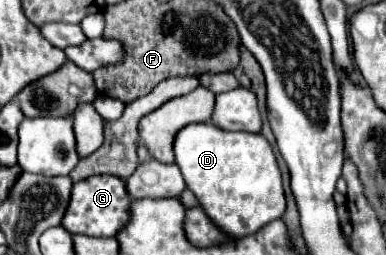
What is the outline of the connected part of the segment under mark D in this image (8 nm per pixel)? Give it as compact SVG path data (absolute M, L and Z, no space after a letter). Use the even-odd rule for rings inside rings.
M211 123L187 125L183 127L183 131L179 131L179 135L175 135L175 163L181 169L185 185L195 193L199 207L229 239L241 239L245 235L251 235L265 223L279 219L285 211L281 173L267 139L263 139L263 135L259 133L231 133Z

